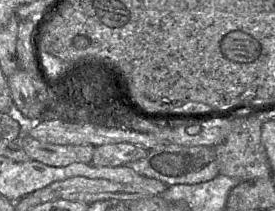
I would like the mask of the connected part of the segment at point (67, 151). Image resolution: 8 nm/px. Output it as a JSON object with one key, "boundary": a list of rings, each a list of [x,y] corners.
{"boundary":[[[25,134],[19,141],[31,160],[48,166],[64,167],[73,163],[91,163],[93,157],[92,145],[56,145],[38,141]]]}

